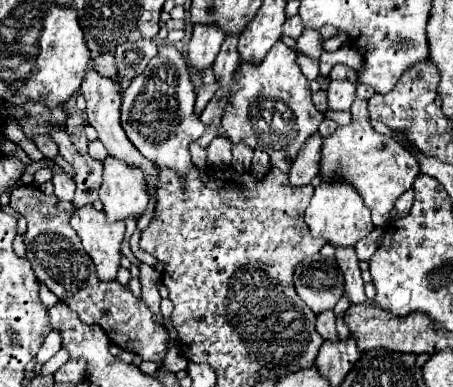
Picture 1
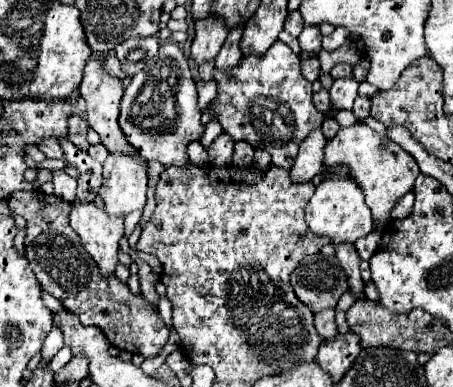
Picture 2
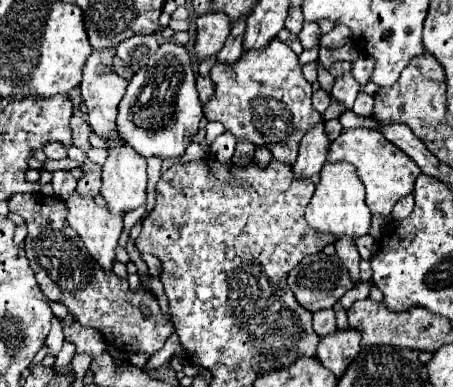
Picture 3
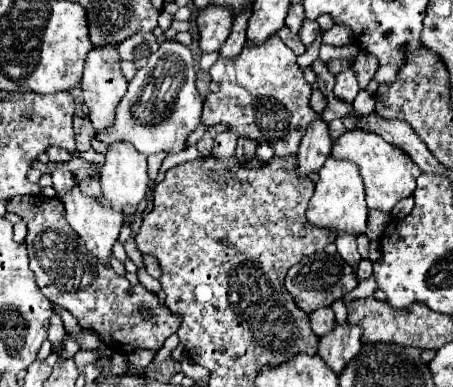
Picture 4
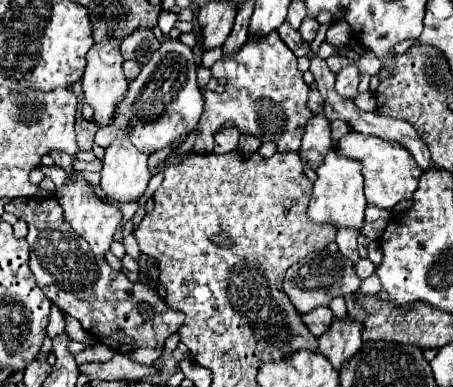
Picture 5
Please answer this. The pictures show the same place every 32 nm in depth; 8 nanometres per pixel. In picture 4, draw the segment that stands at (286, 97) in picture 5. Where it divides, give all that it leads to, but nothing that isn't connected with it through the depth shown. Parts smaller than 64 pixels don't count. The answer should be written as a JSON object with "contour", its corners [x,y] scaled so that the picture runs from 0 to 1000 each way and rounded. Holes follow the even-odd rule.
{"contour":[[[600,93],[600,103],[574,124],[539,119],[521,155],[481,155],[464,176],[464,202],[486,222],[486,233],[477,243],[459,243],[450,264],[446,315],[453,346],[433,372],[448,403],[466,401],[472,364],[457,351],[459,328],[481,315],[525,351],[600,377],[605,398],[618,408],[653,403],[675,331],[706,305],[706,295],[684,279],[689,227],[667,196],[653,140],[636,129],[636,119],[614,93]]]}

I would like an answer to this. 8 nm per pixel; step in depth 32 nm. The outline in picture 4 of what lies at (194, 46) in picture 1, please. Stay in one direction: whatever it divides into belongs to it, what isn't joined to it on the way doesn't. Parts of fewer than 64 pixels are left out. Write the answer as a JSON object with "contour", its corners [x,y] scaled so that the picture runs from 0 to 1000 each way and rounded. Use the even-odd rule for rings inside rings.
{"contour":[[[468,16],[464,26],[455,21],[446,36],[437,36],[433,62],[442,83],[442,103],[437,103],[442,134],[446,140],[481,134],[512,72],[512,36],[499,21]]]}

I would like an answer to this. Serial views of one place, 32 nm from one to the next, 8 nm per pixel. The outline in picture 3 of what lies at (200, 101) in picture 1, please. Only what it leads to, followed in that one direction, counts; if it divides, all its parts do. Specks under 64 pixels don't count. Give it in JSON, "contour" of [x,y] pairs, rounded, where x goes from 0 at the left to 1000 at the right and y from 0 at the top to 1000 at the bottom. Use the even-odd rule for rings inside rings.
{"contour":[[[439,199],[433,209],[433,225],[446,274],[450,274],[475,240],[472,222],[464,217],[470,217],[470,212],[461,199]]]}

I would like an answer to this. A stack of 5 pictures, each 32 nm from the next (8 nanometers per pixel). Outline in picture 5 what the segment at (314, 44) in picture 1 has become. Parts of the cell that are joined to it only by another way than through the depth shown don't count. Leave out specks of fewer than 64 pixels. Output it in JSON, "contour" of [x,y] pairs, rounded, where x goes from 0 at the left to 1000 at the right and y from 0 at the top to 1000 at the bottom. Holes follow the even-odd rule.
{"contour":[[[671,47],[667,67],[662,67],[662,88],[667,88],[667,98],[671,98],[675,114],[684,114],[684,109],[693,103],[702,72],[706,72],[706,62],[702,62],[698,52],[680,52],[680,47]]]}

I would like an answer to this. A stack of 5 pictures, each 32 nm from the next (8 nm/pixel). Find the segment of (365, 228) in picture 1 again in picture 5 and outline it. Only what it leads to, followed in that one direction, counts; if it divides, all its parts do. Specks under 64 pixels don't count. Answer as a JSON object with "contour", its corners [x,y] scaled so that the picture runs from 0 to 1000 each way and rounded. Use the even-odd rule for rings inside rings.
{"contour":[[[737,388],[715,408],[715,424],[698,439],[702,465],[693,470],[693,496],[680,527],[680,563],[698,579],[737,579],[742,589],[781,589],[799,594],[804,584],[804,460],[795,444],[795,424],[768,408],[751,408]]]}

